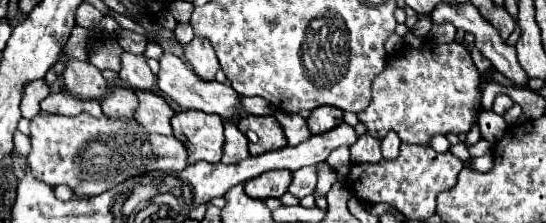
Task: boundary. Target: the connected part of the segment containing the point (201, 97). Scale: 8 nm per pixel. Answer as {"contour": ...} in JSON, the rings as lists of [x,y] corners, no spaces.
{"contour":[[[163,55],[159,63],[161,63],[161,69],[157,73],[157,87],[175,105],[179,105],[183,109],[197,109],[197,111],[205,111],[205,113],[217,113],[221,117],[231,117],[231,119],[239,117],[239,95],[233,87],[229,87],[225,83],[219,83],[219,81],[209,83],[209,81],[197,79],[197,75],[193,75],[191,67],[185,65],[177,55]]]}

